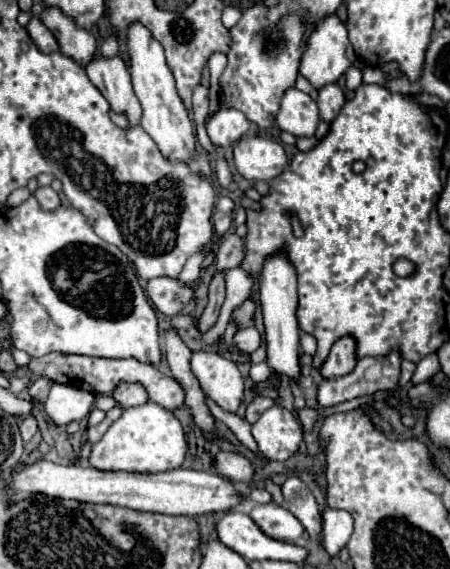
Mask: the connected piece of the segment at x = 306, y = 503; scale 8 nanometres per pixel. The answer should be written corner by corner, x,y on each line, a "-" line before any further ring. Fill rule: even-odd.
292,474
292,476
288,476
288,480
282,486
282,494
288,504
288,510
302,522
306,532
312,538
316,538
318,542
324,542
322,516
320,516
316,498
308,490
308,486
296,474

